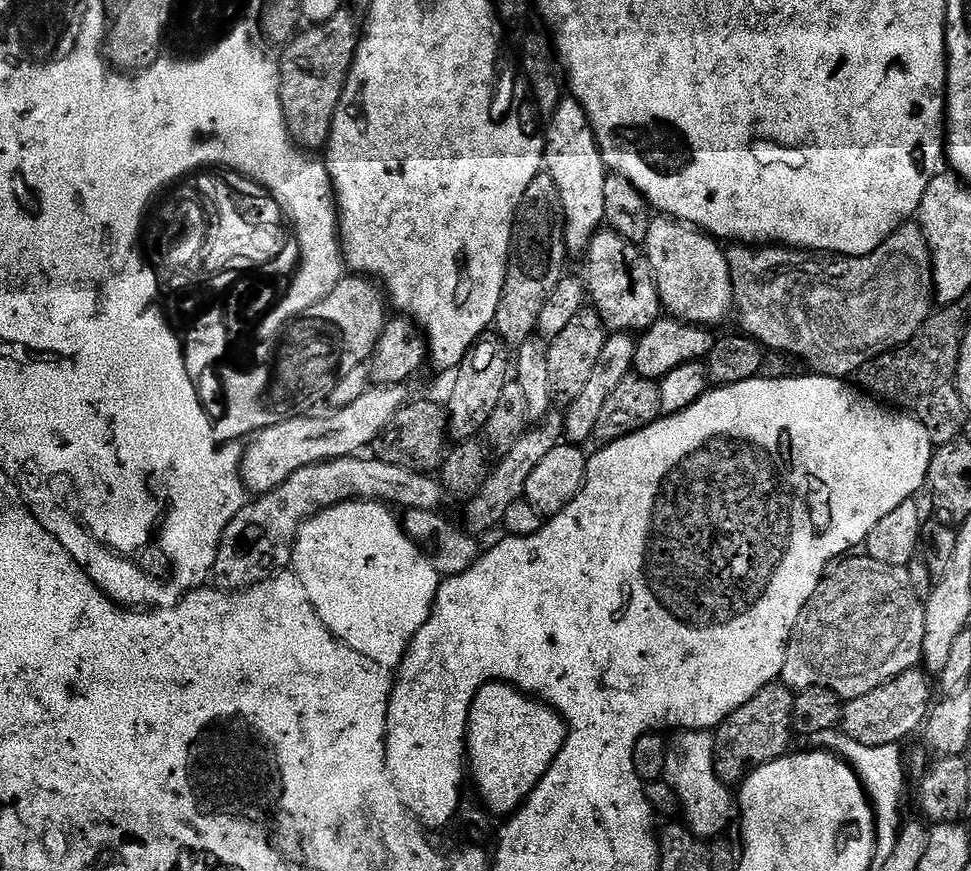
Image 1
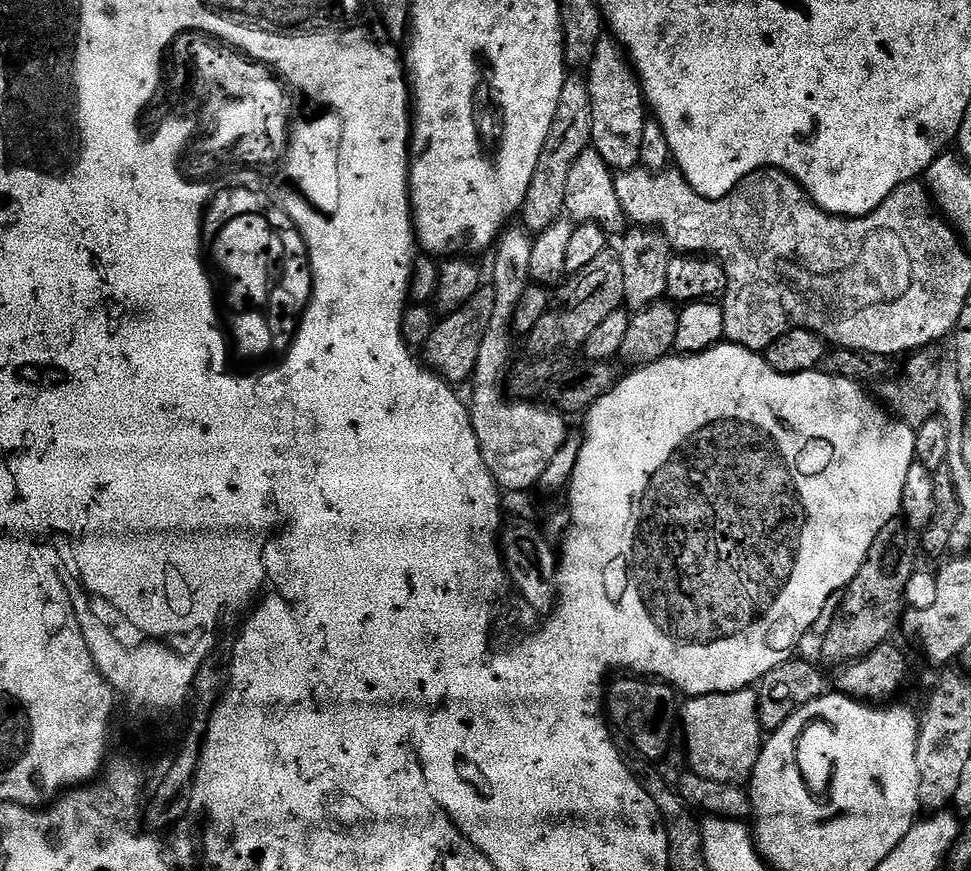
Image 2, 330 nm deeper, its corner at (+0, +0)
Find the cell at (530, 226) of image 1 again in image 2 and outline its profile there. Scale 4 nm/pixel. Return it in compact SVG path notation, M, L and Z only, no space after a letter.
M569 75L562 86L562 98L558 98L558 114L554 114L554 126L550 126L550 134L546 134L546 146L542 146L542 158L538 158L538 166L534 170L534 178L530 178L528 197L524 199L522 209L523 223L529 232L535 234L546 230L554 221L565 215L566 181L570 178L572 164L589 148L592 143L592 107L590 106L590 90L588 81L583 75Z

